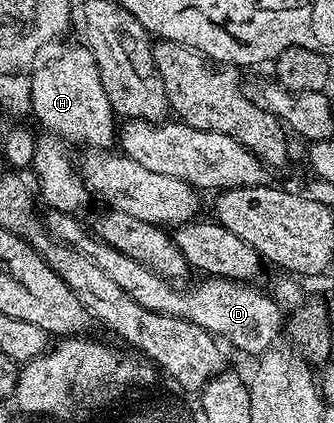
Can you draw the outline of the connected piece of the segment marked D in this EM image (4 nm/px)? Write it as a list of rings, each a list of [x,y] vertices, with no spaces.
[[[49,209],[44,216],[47,231],[59,243],[66,243],[85,253],[94,264],[100,266],[112,282],[116,283],[116,286],[120,286],[129,297],[145,309],[196,322],[211,335],[223,341],[228,340],[234,347],[255,356],[267,351],[275,343],[274,338],[277,334],[279,336],[283,331],[284,314],[281,305],[271,295],[257,292],[255,285],[209,277],[200,280],[200,283],[194,286],[182,289],[182,286],[174,285],[171,281],[149,271],[142,263],[128,258],[122,251],[108,246],[88,232],[86,234],[77,220],[78,218],[71,213],[54,209]]]

